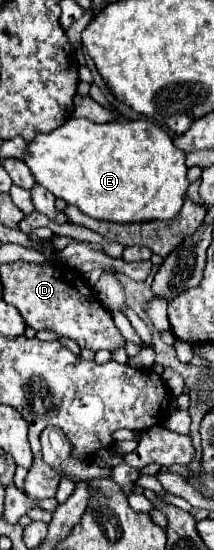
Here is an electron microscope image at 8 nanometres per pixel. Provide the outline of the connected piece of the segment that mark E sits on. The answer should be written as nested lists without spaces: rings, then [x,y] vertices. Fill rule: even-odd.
[[[71,117],[67,123],[63,123],[63,127],[57,127],[45,135],[35,135],[35,139],[27,143],[27,155],[23,161],[39,185],[49,189],[67,205],[75,205],[81,213],[99,221],[141,223],[151,219],[173,219],[179,213],[183,197],[189,189],[185,153],[173,145],[171,137],[163,129],[147,119],[117,119],[97,125],[83,117]]]

